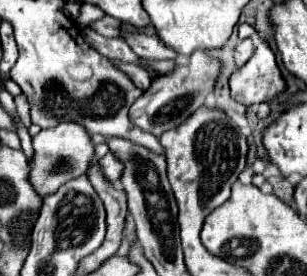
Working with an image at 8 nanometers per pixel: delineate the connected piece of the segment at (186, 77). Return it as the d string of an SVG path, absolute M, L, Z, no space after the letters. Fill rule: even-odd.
M195 51L189 57L187 65L175 65L175 69L171 73L159 75L151 81L149 89L143 91L143 95L131 105L129 109L129 117L131 121L141 127L143 131L155 133L157 137L167 131L177 127L179 123L183 123L197 107L201 107L205 103L205 97L209 93L215 91L215 83L221 75L223 63L219 59L215 59L213 55L205 53L205 51Z

